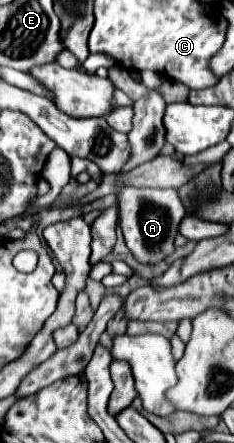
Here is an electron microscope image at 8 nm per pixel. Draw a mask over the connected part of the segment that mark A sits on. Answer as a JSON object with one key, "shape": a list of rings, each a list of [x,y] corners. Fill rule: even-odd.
{"shape":[[[133,185],[119,187],[119,227],[123,231],[125,243],[139,263],[155,265],[165,261],[167,255],[175,251],[175,237],[179,235],[179,225],[187,215],[177,189],[145,189]]]}

